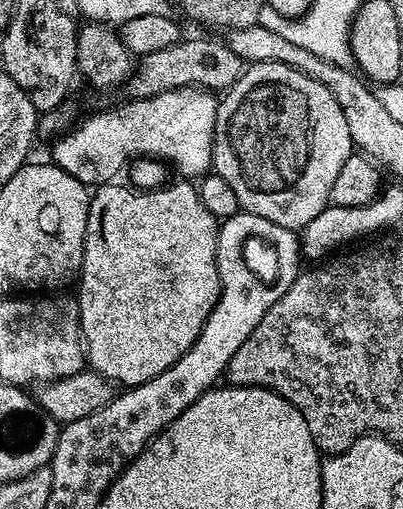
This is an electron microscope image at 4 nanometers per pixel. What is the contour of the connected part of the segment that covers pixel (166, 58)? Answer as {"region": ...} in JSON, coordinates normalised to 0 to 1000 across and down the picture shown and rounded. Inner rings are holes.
{"region":[[[454,73],[452,81],[427,86],[427,94],[404,94],[400,102],[350,108],[337,130],[337,143],[320,155],[323,185],[335,193],[375,193],[397,181],[417,181],[427,173],[457,173],[459,169],[499,169],[504,177],[524,181],[558,181],[573,165],[600,147],[605,124],[586,102],[558,81],[538,83],[531,75],[471,75]]]}

